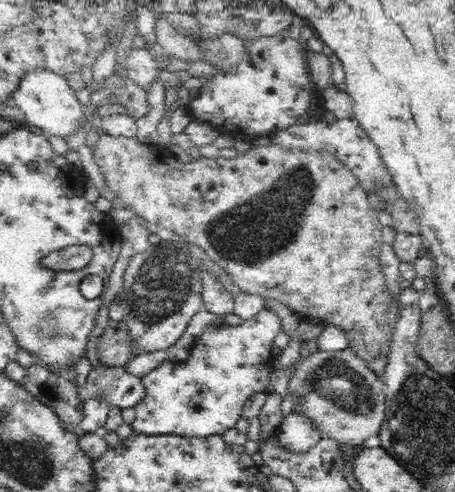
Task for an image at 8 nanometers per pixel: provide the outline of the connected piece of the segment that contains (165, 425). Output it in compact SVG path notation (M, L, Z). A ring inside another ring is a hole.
M262 308L241 325L230 326L225 322L206 325L202 334L197 336L189 357L184 361L164 361L150 374L144 376L147 397L135 408L133 430L152 434L176 434L180 436L210 436L212 433L224 434L238 422L244 404L250 396L265 390L266 378L275 354L273 341L281 330L281 320L267 308Z

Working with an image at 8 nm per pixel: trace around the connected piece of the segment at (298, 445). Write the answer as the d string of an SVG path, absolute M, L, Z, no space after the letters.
M299 396L289 414L282 417L278 428L280 442L292 452L302 452L312 448L323 438L319 426L305 411L305 398Z

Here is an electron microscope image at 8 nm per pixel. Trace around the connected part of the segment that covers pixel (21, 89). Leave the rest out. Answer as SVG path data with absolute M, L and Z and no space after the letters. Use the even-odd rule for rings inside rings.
M40 67L28 69L20 78L18 87L11 93L11 101L26 115L27 125L39 127L43 133L66 137L79 131L80 124L84 121L84 105L78 102L75 91L68 86L67 78ZM79 123L79 124L78 124Z

